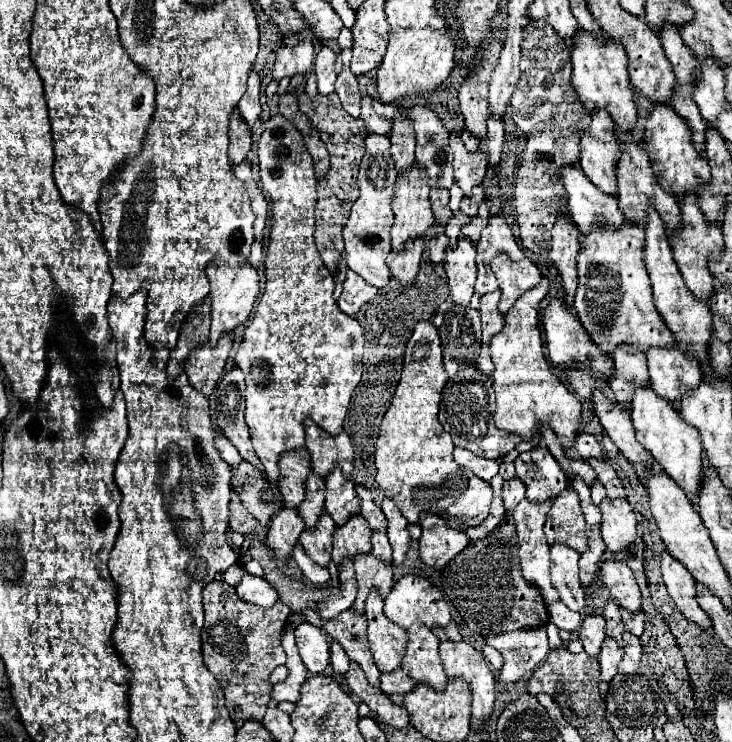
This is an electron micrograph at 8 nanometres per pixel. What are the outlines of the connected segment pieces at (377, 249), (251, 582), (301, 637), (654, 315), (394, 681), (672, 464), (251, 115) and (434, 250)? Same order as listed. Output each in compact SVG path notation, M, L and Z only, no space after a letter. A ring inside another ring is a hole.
M368 136L366 138L366 154L360 164L358 174L358 188L360 196L352 204L348 222L344 226L344 244L346 244L346 262L348 268L360 274L366 282L370 282L376 288L382 288L390 280L390 270L386 264L390 248L390 228L394 224L394 212L392 212L392 196L394 196L394 184L396 184L396 168L390 156L390 140L388 136Z
M246 574L242 582L236 586L236 592L242 600L262 606L262 608L272 608L278 602L278 592L264 580Z
M302 622L300 626L296 626L294 636L296 636L296 646L300 650L300 656L306 668L312 674L324 672L324 668L330 662L330 650L328 650L328 642L322 630L308 622Z
M624 222L620 228L596 226L588 234L582 234L580 240L580 252L578 252L580 284L574 298L574 308L586 332L590 332L594 342L608 354L614 354L616 344L620 342L628 342L642 352L650 346L672 346L676 342L674 334L668 330L664 318L654 306L650 278L646 276L646 266L642 260L642 240L644 240L644 228L640 228L640 224L634 222Z
M398 668L398 672L390 672L390 674L382 674L382 692L386 696L394 696L394 694L408 694L414 690L414 680L410 680L410 676L406 676L406 672L402 672Z
M642 386L634 392L630 414L638 442L654 456L654 460L664 468L664 472L670 474L682 486L688 498L694 500L694 496L698 494L698 480L702 480L702 464L704 464L700 432L680 416L674 404L658 396L652 390L652 386Z
M250 70L250 78L248 78L248 90L242 96L242 100L238 102L238 112L242 114L242 118L246 120L248 126L252 126L256 122L256 118L260 116L262 108L260 108L260 78L254 70Z
M436 234L428 240L428 252L430 252L430 260L432 262L442 262L446 256L446 248L448 248L448 240L444 234Z

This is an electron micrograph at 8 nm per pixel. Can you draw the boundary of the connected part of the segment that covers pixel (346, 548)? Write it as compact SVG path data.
M362 516L350 518L344 526L336 528L334 534L334 550L332 560L336 566L342 566L344 558L354 558L356 554L368 554L372 530L368 528L368 522Z

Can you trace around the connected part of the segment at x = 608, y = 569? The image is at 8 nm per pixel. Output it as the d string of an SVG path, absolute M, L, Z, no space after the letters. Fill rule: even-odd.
M604 560L600 566L600 578L604 586L610 590L614 602L630 612L642 610L640 588L634 580L632 570L618 560Z

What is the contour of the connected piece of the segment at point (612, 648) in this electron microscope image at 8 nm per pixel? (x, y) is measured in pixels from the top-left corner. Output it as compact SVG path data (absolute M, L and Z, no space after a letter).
M606 638L604 644L602 644L602 652L598 656L598 662L600 662L600 684L610 684L610 680L618 672L618 664L620 664L622 656L624 656L622 648L614 640Z

